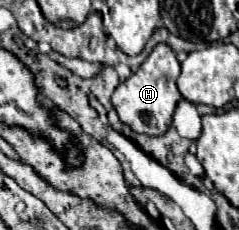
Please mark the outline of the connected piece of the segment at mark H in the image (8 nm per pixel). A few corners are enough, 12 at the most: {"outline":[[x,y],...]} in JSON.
{"outline":[[157,44],[111,104],[139,134],[165,134],[181,66]]}

